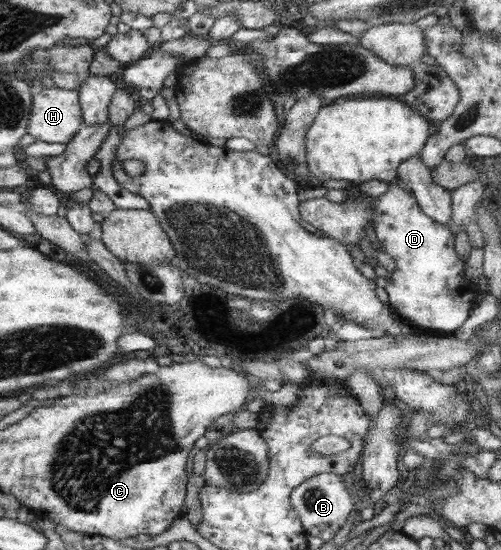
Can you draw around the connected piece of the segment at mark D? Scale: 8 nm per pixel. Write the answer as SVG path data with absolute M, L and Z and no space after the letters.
M394 182L386 194L371 200L371 209L378 241L397 264L397 269L391 273L392 282L384 287L389 305L415 330L460 330L468 322L472 309L480 304L481 290L477 283L464 277L464 261L458 258L454 250L460 242L459 237L450 226L426 214L414 193Z

